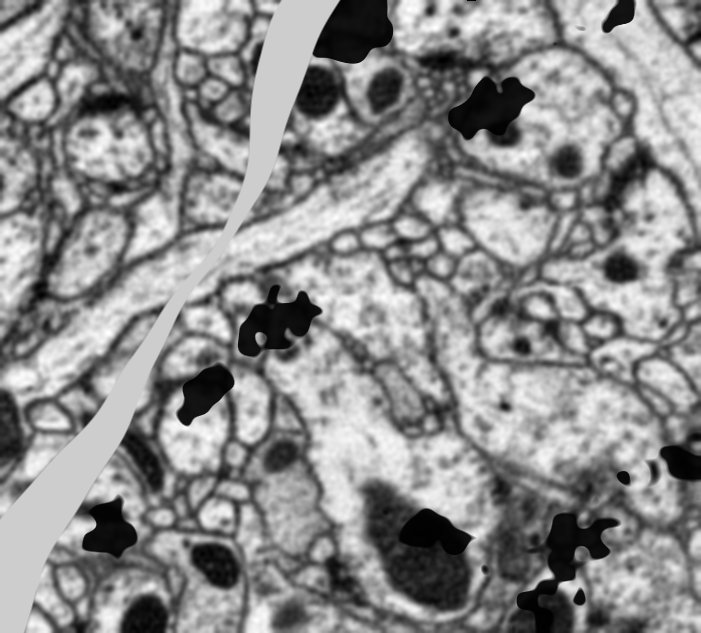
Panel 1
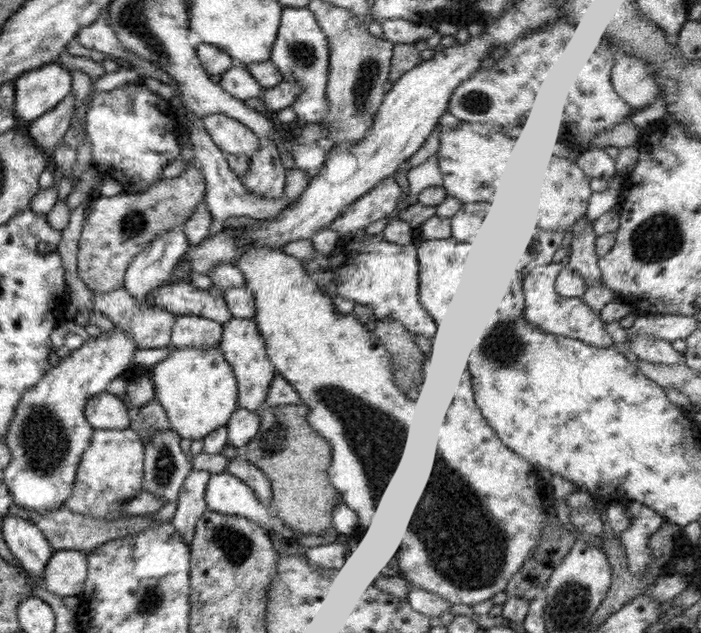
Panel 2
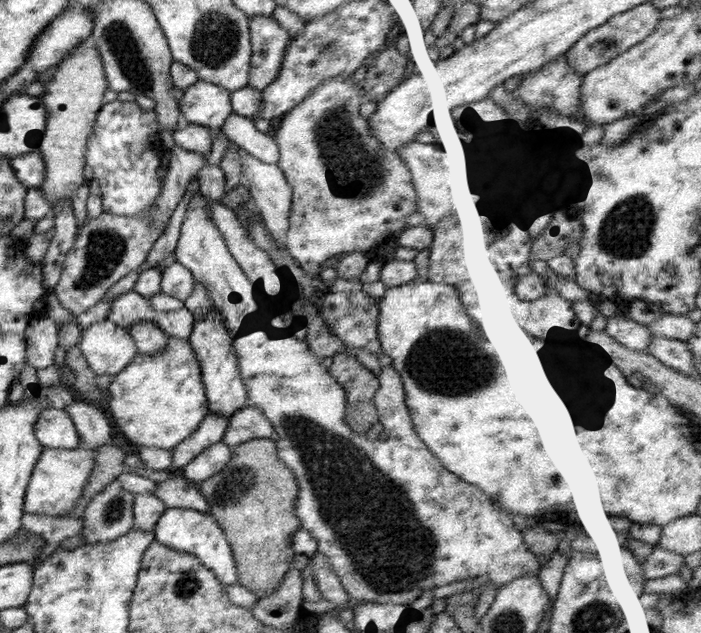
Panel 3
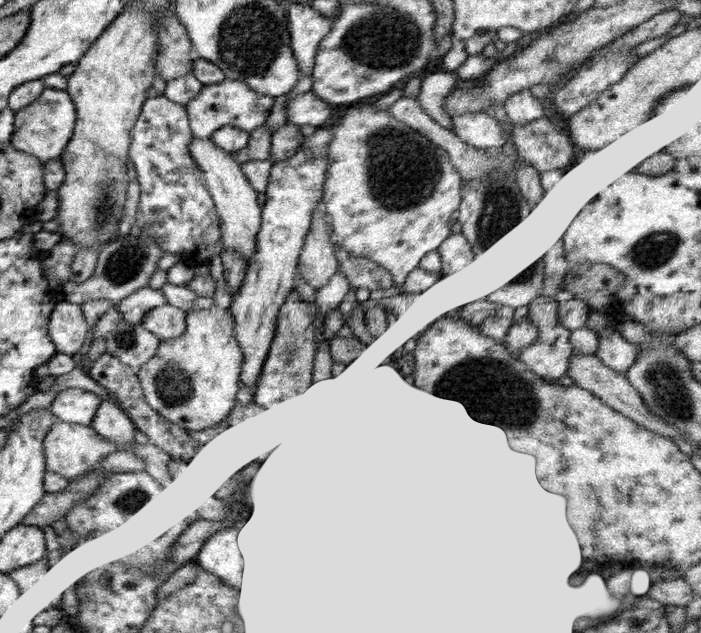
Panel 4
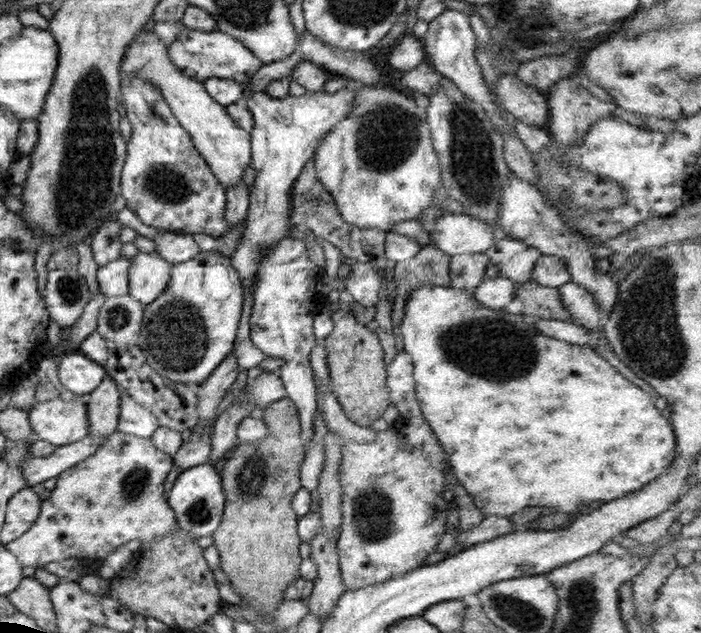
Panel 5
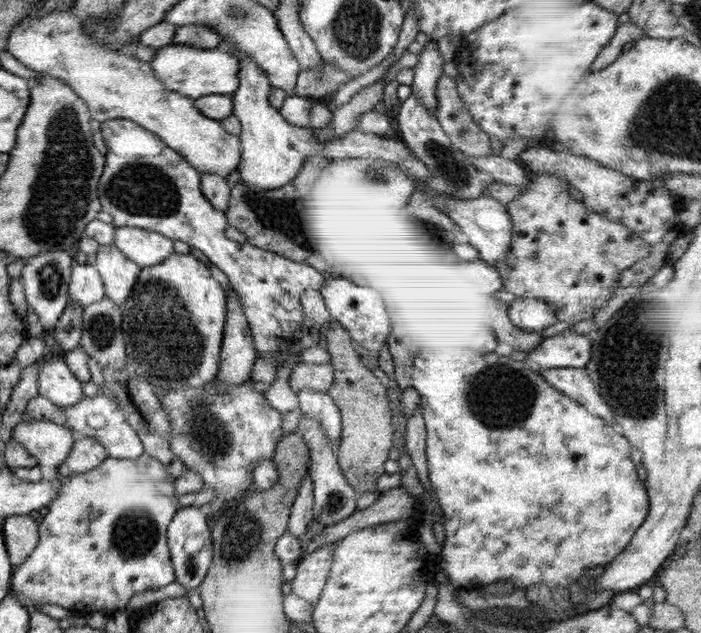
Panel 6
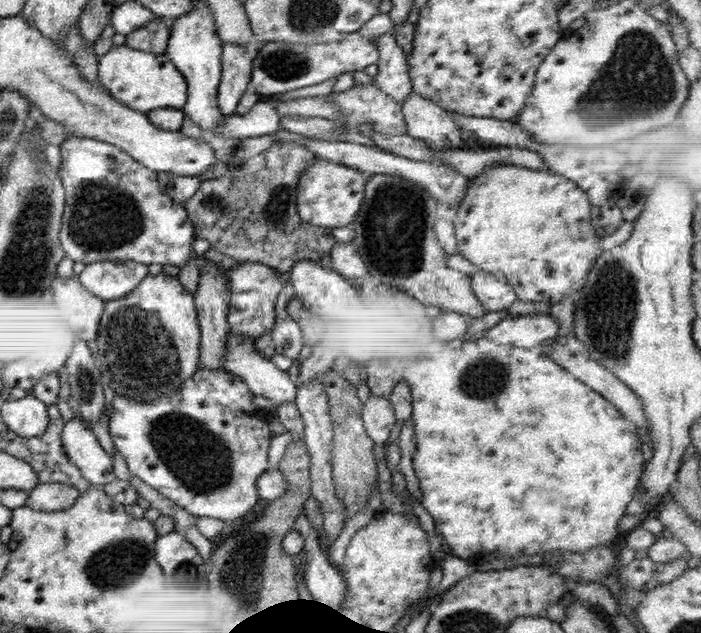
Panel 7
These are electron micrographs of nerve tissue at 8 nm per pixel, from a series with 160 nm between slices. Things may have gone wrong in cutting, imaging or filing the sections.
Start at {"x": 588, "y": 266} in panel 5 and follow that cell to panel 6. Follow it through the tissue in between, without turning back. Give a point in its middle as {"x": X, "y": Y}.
{"x": 485, "y": 222}

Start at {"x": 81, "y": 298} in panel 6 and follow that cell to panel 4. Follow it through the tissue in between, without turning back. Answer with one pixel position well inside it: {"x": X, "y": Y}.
{"x": 131, "y": 310}

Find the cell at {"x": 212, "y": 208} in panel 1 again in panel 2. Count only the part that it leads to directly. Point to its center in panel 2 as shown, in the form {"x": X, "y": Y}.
{"x": 265, "y": 180}

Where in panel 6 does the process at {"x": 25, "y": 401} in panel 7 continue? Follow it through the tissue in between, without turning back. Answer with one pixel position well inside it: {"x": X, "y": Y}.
{"x": 56, "y": 384}

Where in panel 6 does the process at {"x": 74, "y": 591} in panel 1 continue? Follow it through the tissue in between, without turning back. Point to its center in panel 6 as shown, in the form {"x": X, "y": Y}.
{"x": 20, "y": 534}

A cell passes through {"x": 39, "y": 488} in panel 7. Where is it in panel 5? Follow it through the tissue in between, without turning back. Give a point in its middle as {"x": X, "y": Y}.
{"x": 102, "y": 405}

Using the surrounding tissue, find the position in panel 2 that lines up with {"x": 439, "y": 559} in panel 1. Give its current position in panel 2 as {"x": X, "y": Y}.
{"x": 478, "y": 536}

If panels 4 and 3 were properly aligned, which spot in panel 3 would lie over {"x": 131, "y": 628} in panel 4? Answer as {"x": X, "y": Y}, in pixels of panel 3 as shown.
{"x": 96, "y": 632}

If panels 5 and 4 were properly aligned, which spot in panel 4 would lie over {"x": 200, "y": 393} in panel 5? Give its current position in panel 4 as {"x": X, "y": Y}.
{"x": 204, "y": 433}

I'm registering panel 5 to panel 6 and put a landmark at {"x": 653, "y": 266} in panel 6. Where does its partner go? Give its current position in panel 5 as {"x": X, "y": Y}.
{"x": 660, "y": 214}

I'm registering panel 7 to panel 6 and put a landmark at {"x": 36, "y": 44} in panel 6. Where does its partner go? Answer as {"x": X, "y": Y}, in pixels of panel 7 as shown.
{"x": 6, "y": 62}

